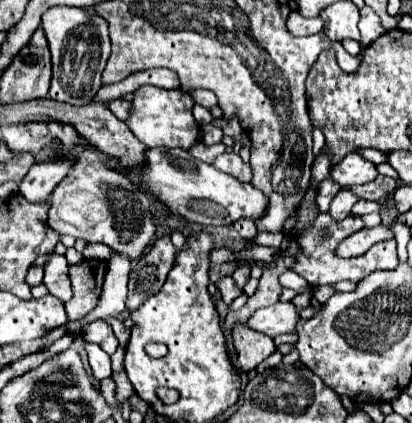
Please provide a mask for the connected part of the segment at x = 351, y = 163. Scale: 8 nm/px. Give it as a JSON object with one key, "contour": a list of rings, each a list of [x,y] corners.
{"contour":[[[347,154],[345,160],[331,166],[331,178],[339,186],[355,186],[355,184],[367,184],[375,180],[377,170],[375,164],[361,158],[359,154]]]}

